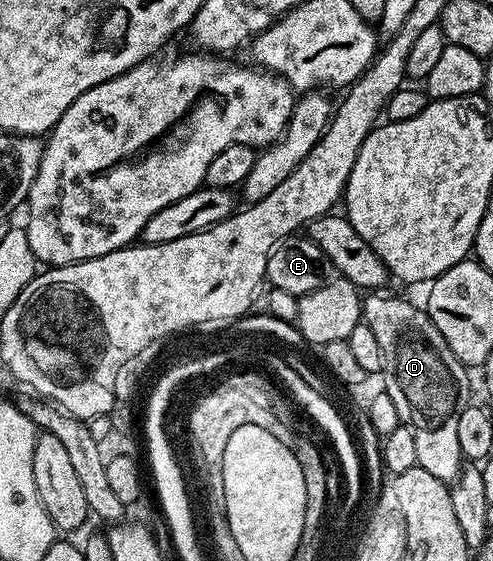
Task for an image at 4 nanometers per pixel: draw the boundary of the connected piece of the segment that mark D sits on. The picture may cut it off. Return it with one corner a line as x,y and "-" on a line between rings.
367,295
362,298
362,320
369,327
373,327
373,335
377,335
377,343
381,343
383,356
383,371
381,380
384,381
385,391
389,399
393,399
393,407
397,407
400,422
410,425
417,435
416,466
429,475
437,475
444,483
451,483
458,478
465,465
465,458
461,451
461,443
457,441
457,419
461,419
463,406
468,404
467,373
468,366
463,365
449,351
449,343
445,343
445,335
437,331
433,319
426,308
414,305
411,301
402,301
399,297
379,297
383,295

